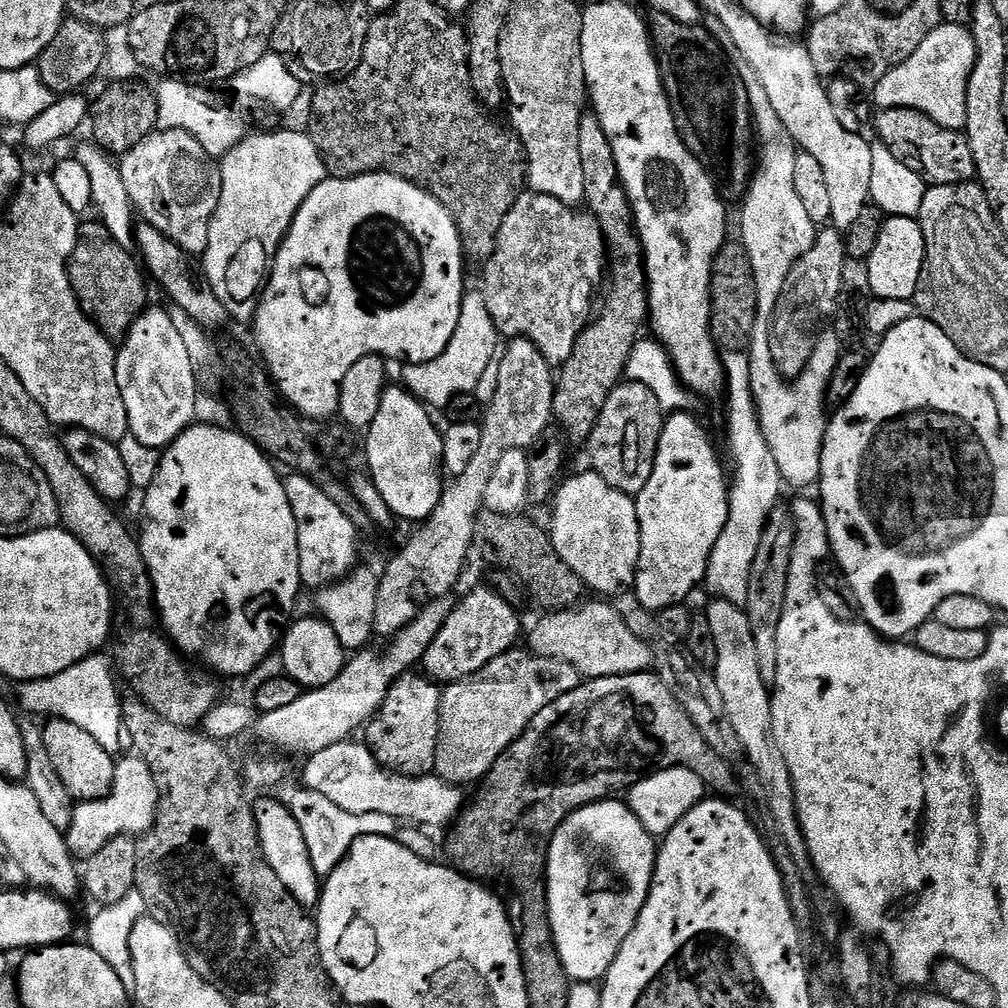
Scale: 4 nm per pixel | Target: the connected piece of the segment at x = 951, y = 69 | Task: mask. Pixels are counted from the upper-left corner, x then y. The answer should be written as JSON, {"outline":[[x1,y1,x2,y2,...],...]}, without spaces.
{"outline":[[941,22,926,42,896,68,891,68,876,83,874,104,877,109,908,107,928,115,938,126,961,131,966,126,966,86,976,61,976,43,971,31,962,24]]}

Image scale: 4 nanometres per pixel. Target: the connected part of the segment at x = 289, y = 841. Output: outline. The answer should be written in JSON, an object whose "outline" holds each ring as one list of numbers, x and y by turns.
{"outline":[[256,800,254,804,256,825,260,835,260,845,264,851,266,862,270,862,270,870,278,874,282,886,294,894,296,901,303,908,312,910,320,903,322,891,322,876,316,872,312,865,310,850,307,849,306,839,303,838,302,828,295,820,289,805,276,800]]}

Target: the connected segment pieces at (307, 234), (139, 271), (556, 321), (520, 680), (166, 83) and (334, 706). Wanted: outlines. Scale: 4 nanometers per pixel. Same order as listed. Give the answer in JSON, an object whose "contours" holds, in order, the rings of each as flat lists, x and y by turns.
{"contours":[[[371,172,368,176,325,178,306,198,306,202,302,202,294,222,288,228,288,233,284,235,280,249,276,251,275,260,270,265,254,321,256,344,260,347,259,359,268,375,272,377,272,383,276,385,280,395,296,409,301,417,309,421,310,419,331,421,340,410,342,378,346,378,350,366,354,366,358,358,383,356,392,361,399,356,404,356,402,358,404,364,425,364,438,358,438,354,442,354,442,350,450,346,450,338,454,338,454,330,458,330,458,318,466,291,464,268,466,269,464,247,454,218,448,213,446,206,442,206,442,202,438,202,438,198,434,198,426,190,385,172]],[[99,222,81,223,74,246,74,254,68,263,70,286,80,303,80,309,92,317,100,332,113,342,123,341,134,322,149,307,148,284,141,261,129,249,114,242,114,234]],[[525,190,514,206,510,206,510,214,506,214,502,230,498,230,494,254,483,265,482,272,486,310,490,310,490,318,494,318,496,331,504,338,523,338,534,342,549,364,559,366,566,362,566,358,570,358,574,342,578,342,582,330,592,319,594,301,597,299,596,287,605,283,604,235,591,212,558,202,558,198,550,198,550,194]],[[531,650,516,651,503,652,482,670,451,681,441,691,435,771,440,779,457,786,483,781,500,755,527,730,538,710,546,710,550,702,582,683,580,671,570,662,538,656]],[[164,78,159,83,154,88,158,102,157,129,186,130,194,138,198,138,198,142,202,142,202,150,206,150,206,154,213,158,224,157,244,139,246,129,243,118,222,97,215,96,212,90,180,78]],[[448,598,431,600,425,604,404,629,387,641,388,649,379,656,373,650,360,650,345,663,344,668,330,682,321,688,301,691,298,702,282,706,282,710,263,713,254,725,257,732,268,744,286,752,311,754,326,750,326,746,340,744,365,727,375,717,392,685,404,675,413,671,423,661,424,652,442,630,454,604]]]}

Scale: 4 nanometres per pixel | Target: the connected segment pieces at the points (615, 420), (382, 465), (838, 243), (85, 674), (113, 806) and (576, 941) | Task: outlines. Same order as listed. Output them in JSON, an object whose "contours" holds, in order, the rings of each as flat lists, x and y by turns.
{"contours":[[[629,379,621,382,610,398,606,398,606,406,602,406,602,414,598,414,598,422,586,448,594,458,593,472,610,482,614,490,622,490,635,498,640,495,646,482,650,482,666,419,664,408,662,401,654,398,654,390]],[[403,386,392,387,385,387,382,406,378,406,378,418,374,418,374,422,366,430,368,441,364,440,362,444,362,452,368,455,366,472,372,477,374,486,378,488,396,518,401,521,404,519,423,522,430,514,434,514,434,506,438,506,440,496,446,487,445,481,440,481,444,462,444,438,441,429,439,427,436,429,431,416,433,413,429,411,424,401,413,396]],[[824,226,817,231,814,246,810,246,810,250,806,250,806,254,794,262,790,274,786,274,786,282,772,312,772,323,768,326,772,360,781,376,795,378,802,374,816,345,820,319,837,315,836,303,840,300,840,287,844,284,844,264,844,232]],[[93,654,82,662,62,670,62,674,54,674,41,680,23,681,19,685,20,704,28,711,44,716,43,718,69,720,74,722,74,726,82,726,86,734,93,736,102,745,102,750,116,754,121,751,119,748,120,736,122,737,122,696,116,693,117,677,114,675,113,661,105,656]],[[129,754,116,760,116,769,108,795,99,800,85,800,72,810,72,821,66,829,68,850,73,857,83,858,102,850,106,842,119,836,139,837,152,829,156,820,156,783,150,766,143,758]],[[620,798,587,804,577,812,571,812,566,822,562,822,548,851,546,883,550,926,569,980,600,982,607,976,622,942,626,942,630,930,634,930,638,914,642,914,642,906,646,906,646,898,656,873,657,851,657,837,648,833,646,826,642,826,639,818]]]}

